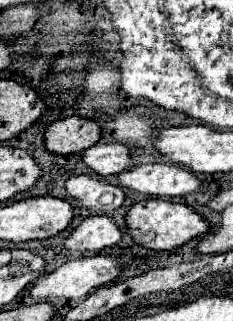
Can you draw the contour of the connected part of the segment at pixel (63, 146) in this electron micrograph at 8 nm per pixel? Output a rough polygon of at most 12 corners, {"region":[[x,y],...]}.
{"region":[[65,117],[45,131],[45,149],[81,153],[101,137],[97,123]]}

